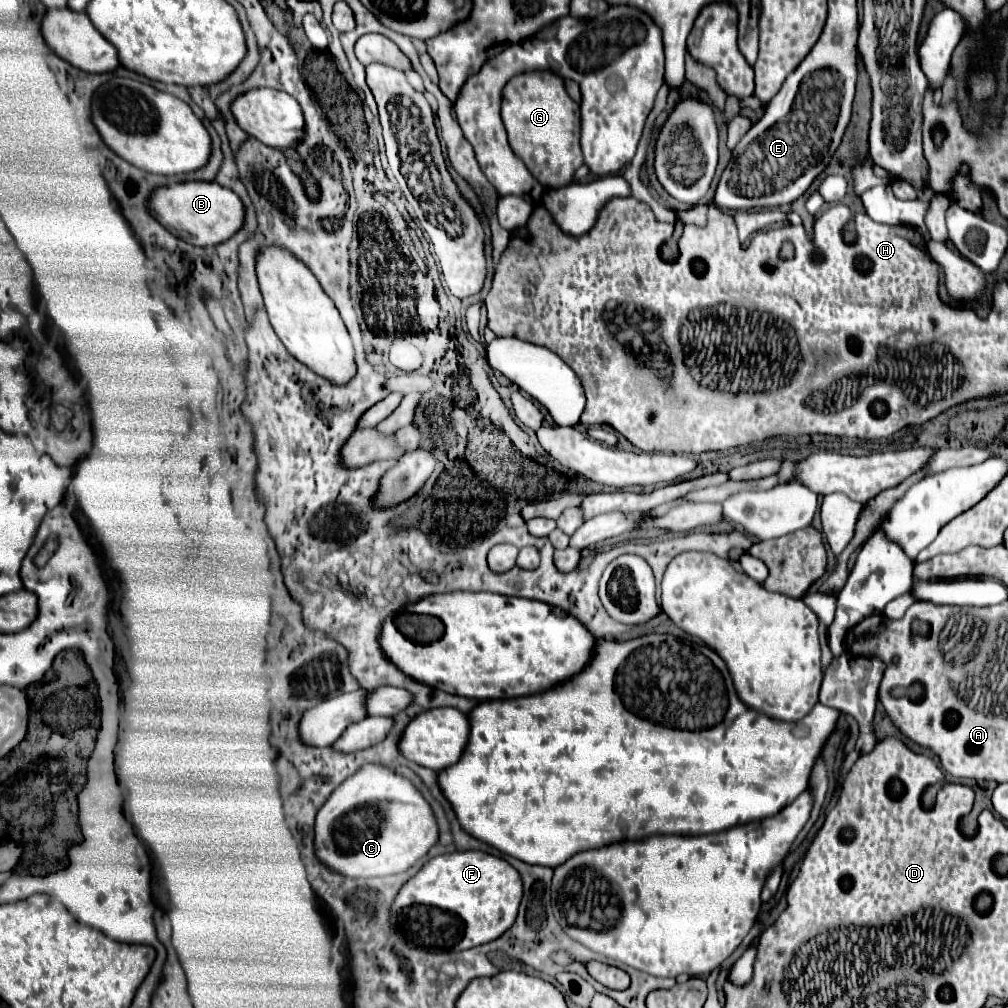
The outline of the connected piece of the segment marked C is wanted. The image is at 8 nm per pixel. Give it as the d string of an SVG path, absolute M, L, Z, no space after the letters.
M364 764L356 774L348 776L326 800L316 816L316 854L332 870L350 878L374 878L400 874L412 868L438 842L438 822L416 786L382 764Z

